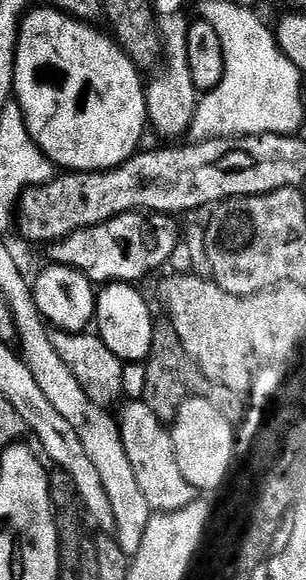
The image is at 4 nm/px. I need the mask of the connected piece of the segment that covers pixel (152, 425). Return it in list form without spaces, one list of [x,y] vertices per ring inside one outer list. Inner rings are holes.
[[[136,398],[129,404],[119,405],[118,423],[122,434],[122,446],[126,446],[126,458],[130,458],[130,466],[134,466],[134,474],[138,478],[138,487],[142,490],[146,502],[150,502],[153,513],[182,510],[182,506],[190,506],[190,502],[198,499],[198,489],[190,486],[182,474],[173,470],[172,433],[162,421],[150,410],[143,398]]]

